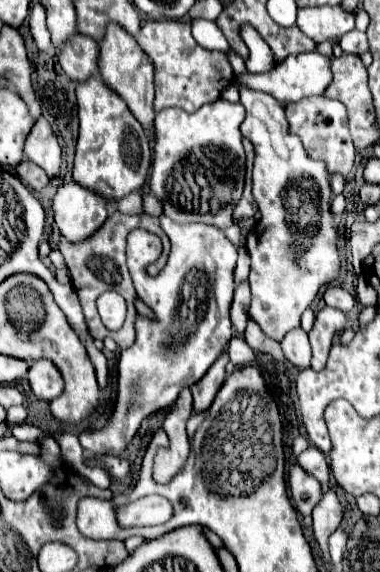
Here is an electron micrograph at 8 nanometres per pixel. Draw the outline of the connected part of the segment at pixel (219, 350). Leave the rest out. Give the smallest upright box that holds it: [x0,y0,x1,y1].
[80,215,236,453]

